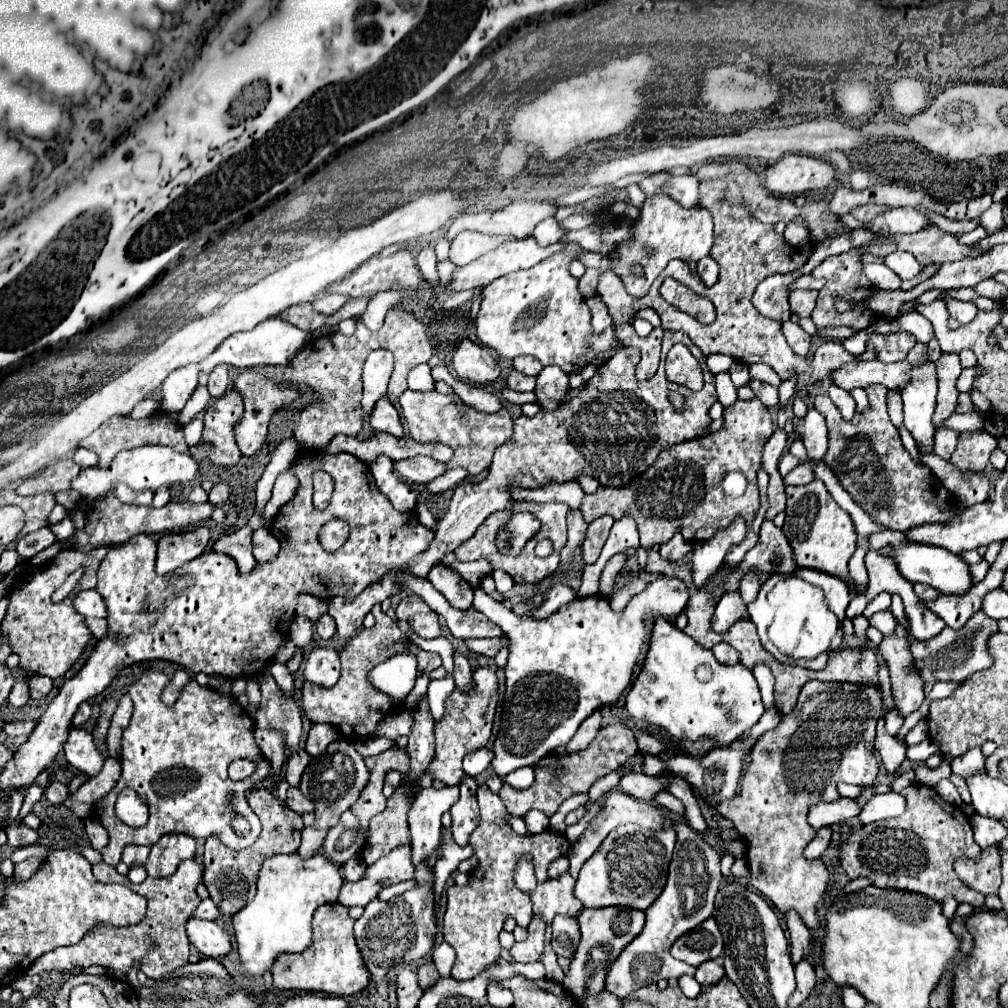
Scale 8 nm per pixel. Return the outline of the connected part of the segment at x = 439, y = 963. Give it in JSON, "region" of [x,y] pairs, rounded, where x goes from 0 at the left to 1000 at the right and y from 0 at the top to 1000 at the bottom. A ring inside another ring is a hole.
{"region":[[[435,938],[431,940],[429,953],[433,957],[437,969],[442,970],[446,968],[451,950],[451,943],[446,938]]]}

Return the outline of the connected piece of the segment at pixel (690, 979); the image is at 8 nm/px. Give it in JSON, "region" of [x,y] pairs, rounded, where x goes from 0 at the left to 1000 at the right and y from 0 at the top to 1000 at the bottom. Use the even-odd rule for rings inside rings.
{"region":[[[675,968],[673,974],[675,974],[675,982],[677,982],[683,990],[692,988],[692,984],[694,984],[694,976],[690,974],[688,968]]]}

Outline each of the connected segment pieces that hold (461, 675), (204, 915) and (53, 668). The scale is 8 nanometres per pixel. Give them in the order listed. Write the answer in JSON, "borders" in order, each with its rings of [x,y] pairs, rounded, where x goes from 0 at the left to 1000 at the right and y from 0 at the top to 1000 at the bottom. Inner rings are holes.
{"borders":[[[[456,647],[450,649],[450,675],[452,683],[456,683],[458,687],[464,687],[464,683],[468,683],[468,665],[462,651],[458,651]]],[[[204,891],[204,893],[200,893],[200,895],[196,897],[196,901],[192,903],[190,909],[198,911],[198,913],[214,913],[214,911],[218,909],[218,905],[216,905],[214,897],[212,897],[208,891]]],[[[109,542],[93,544],[89,550],[79,550],[65,546],[54,554],[50,562],[32,565],[30,571],[26,571],[14,585],[10,585],[10,599],[8,609],[2,615],[2,627],[8,631],[8,637],[12,645],[20,651],[20,661],[28,669],[42,669],[48,673],[60,673],[63,671],[71,659],[79,653],[81,645],[85,643],[87,635],[91,635],[83,611],[75,609],[71,603],[71,593],[63,593],[62,597],[54,599],[50,591],[58,581],[63,579],[63,575],[77,563],[85,562],[85,583],[95,581],[95,565],[99,556],[105,552]],[[54,579],[54,583],[52,583]]]]}

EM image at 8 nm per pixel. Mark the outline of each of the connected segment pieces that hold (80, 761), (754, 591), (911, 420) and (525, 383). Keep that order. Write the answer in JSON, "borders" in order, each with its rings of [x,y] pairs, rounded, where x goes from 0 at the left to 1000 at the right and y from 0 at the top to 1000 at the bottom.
{"borders":[[[[69,722],[67,734],[63,738],[63,748],[65,748],[65,754],[69,756],[69,760],[79,766],[95,770],[101,764],[103,752],[93,740],[91,726],[87,726],[83,722]]],[[[740,567],[734,575],[734,589],[738,593],[738,597],[746,597],[752,591],[754,585],[754,573],[750,571],[750,567]]],[[[917,359],[905,365],[905,379],[895,387],[897,397],[897,423],[917,448],[925,448],[927,423],[923,419],[929,403],[929,365],[927,359]]],[[[508,367],[502,375],[502,383],[506,387],[512,387],[512,389],[528,389],[532,383],[532,375],[524,375],[524,373]]]]}

